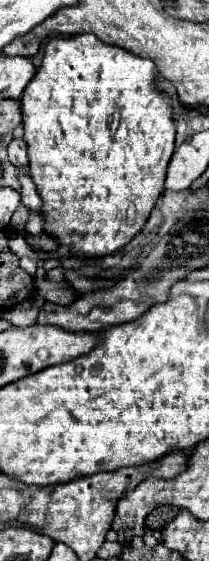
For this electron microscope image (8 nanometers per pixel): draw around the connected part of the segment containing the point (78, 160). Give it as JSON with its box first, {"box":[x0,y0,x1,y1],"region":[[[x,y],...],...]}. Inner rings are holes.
{"box":[22,34,176,258],"region":[[[78,34],[72,38],[52,38],[44,50],[42,66],[38,68],[36,76],[30,80],[30,84],[24,90],[22,96],[22,120],[24,120],[24,140],[28,144],[28,166],[30,166],[30,178],[36,184],[36,190],[42,198],[40,214],[44,218],[44,232],[52,236],[60,246],[68,246],[70,254],[74,258],[102,258],[120,252],[136,234],[142,232],[150,212],[156,206],[158,196],[164,190],[166,180],[166,168],[174,152],[174,134],[176,126],[172,122],[172,110],[170,110],[170,98],[162,94],[156,88],[156,68],[152,60],[140,58],[124,48],[102,44],[94,34]]]}

